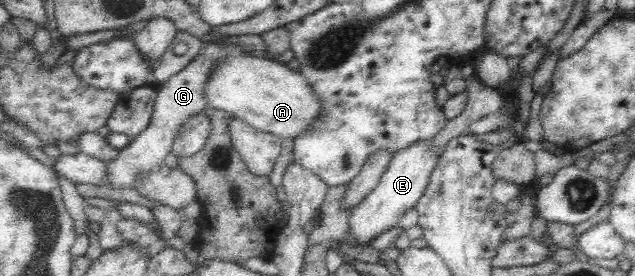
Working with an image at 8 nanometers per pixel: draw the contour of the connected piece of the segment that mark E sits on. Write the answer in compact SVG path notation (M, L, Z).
M433 137L421 139L396 151L379 184L348 214L347 229L354 235L356 245L365 245L379 233L395 227L405 211L415 206L423 197L443 149L443 147L434 147L431 143L432 139Z

